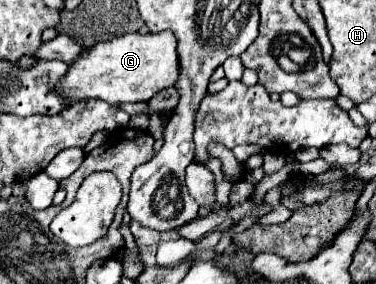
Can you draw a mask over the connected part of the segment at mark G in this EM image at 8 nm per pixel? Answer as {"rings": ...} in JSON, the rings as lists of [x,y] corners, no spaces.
{"rings":[[[129,33],[111,41],[101,41],[85,49],[61,77],[55,87],[57,95],[65,97],[65,103],[85,99],[103,99],[111,105],[149,101],[157,91],[177,81],[177,39],[173,33]]]}

